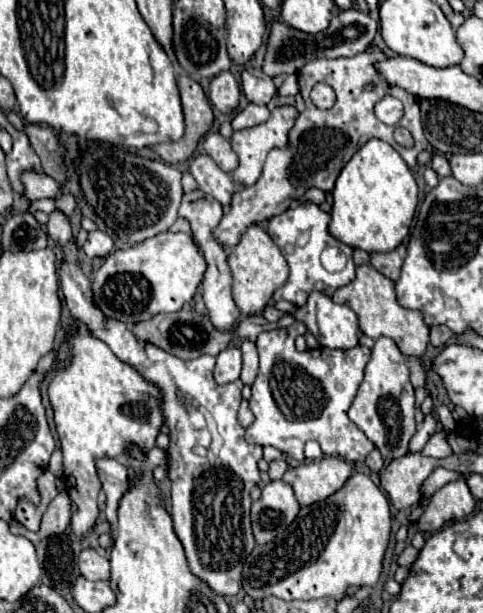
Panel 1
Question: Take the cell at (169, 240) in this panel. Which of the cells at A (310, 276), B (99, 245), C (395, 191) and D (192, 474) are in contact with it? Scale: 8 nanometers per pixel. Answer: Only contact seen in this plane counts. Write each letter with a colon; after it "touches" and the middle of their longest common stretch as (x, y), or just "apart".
A: apart
B: touches (107, 254)
C: apart
D: touches (102, 310)

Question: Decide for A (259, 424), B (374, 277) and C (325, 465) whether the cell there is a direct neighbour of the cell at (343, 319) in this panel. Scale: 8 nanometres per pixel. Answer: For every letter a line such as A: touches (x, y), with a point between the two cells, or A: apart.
A: touches (338, 348)
B: touches (350, 308)
C: apart

